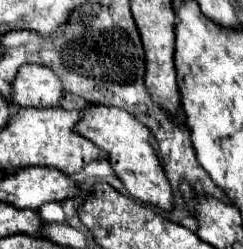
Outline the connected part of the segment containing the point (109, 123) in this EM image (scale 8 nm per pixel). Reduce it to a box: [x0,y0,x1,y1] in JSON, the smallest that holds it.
[75,106,175,212]

